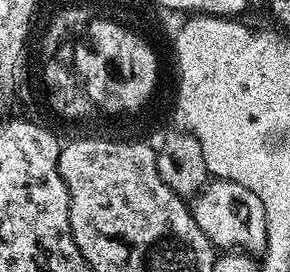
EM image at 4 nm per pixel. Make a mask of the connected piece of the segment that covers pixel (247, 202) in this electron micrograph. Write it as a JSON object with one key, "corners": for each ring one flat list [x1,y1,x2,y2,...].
{"corners":[[212,178,189,206,197,225,201,225,201,233,209,237,216,249,238,249,244,253,262,253,265,249,265,205,245,185]]}

